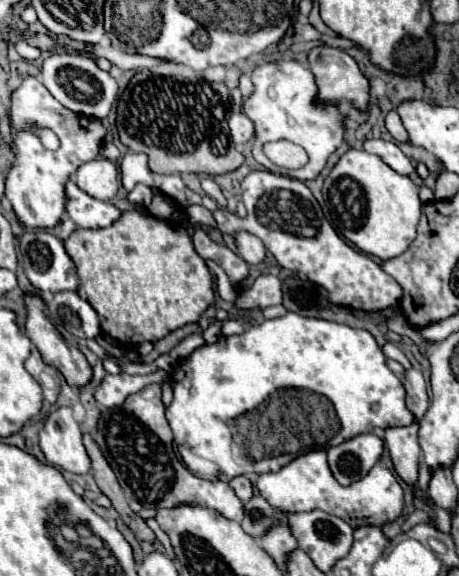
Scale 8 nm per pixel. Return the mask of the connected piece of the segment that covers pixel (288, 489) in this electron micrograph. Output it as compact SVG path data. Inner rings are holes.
M324 450L302 454L294 458L290 464L282 466L278 472L258 474L256 488L260 496L266 498L268 504L280 512L294 514L294 512L310 512L318 508L332 516L342 518L352 528L360 528L362 520L366 526L382 526L386 522L394 522L402 514L402 506L404 506L402 486L388 468L376 464L362 480L354 482L352 486L340 486L332 478L332 472L328 470Z

